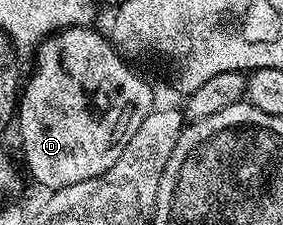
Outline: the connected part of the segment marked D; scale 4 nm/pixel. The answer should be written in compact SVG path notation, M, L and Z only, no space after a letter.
M94 26L60 28L38 45L33 56L34 69L27 80L25 77L16 105L18 140L22 143L22 156L31 178L45 190L57 190L104 174L104 170L124 154L124 146L128 146L132 134L140 130L140 122L144 122L150 109L155 107L153 90L129 68L131 65Z

